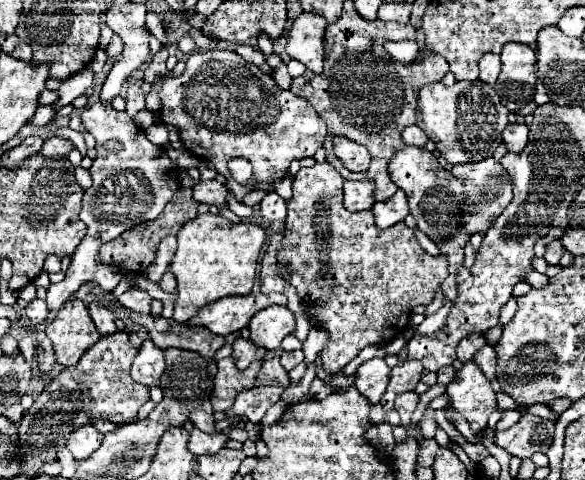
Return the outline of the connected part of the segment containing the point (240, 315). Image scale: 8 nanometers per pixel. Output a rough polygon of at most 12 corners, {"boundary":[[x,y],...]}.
{"boundary":[[283,293],[223,297],[205,305],[189,325],[217,335],[241,331]]}

